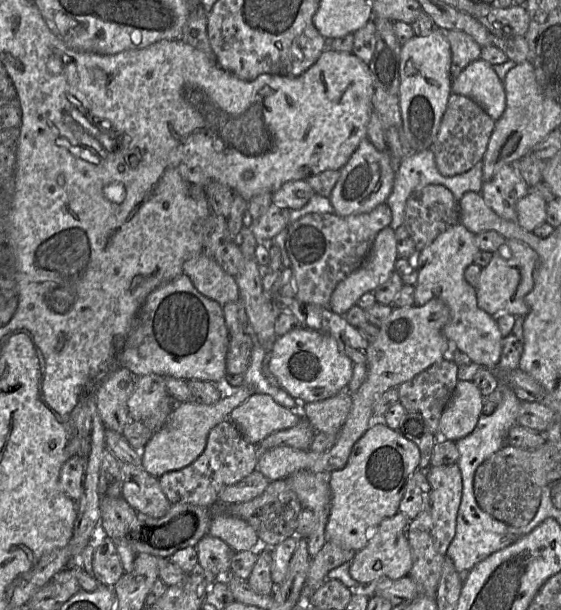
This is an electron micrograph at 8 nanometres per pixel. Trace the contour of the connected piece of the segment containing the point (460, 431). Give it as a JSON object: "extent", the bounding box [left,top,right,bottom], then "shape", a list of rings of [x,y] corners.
{"extent":[435,380,483,442],"shape":[[[459,380],[440,418],[441,437],[436,437],[435,442],[456,442],[472,433],[481,415],[483,399],[472,381]]]}

